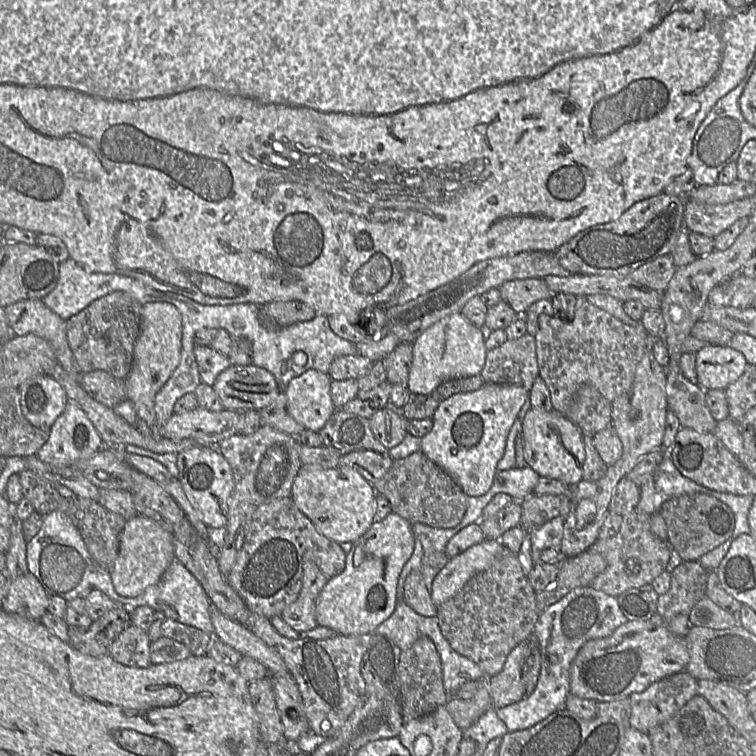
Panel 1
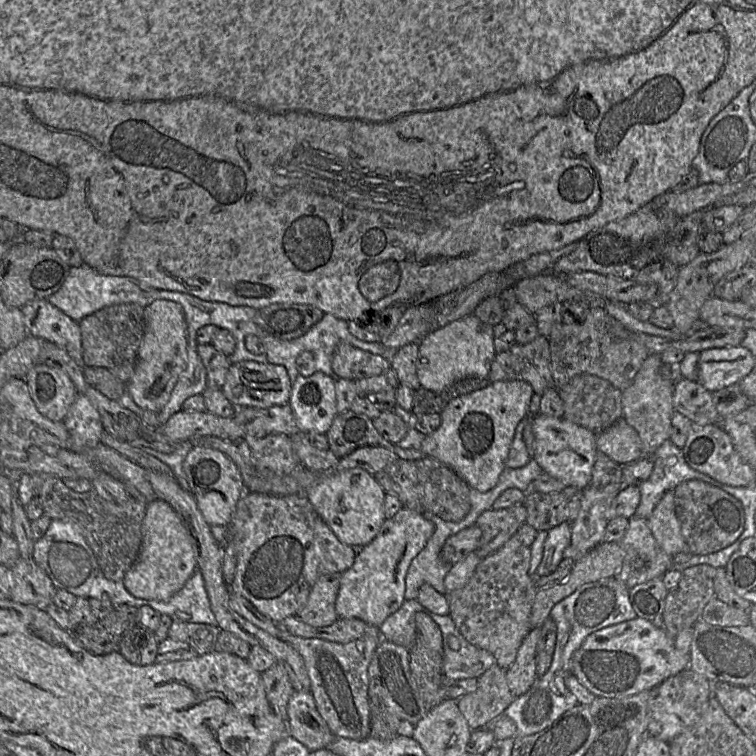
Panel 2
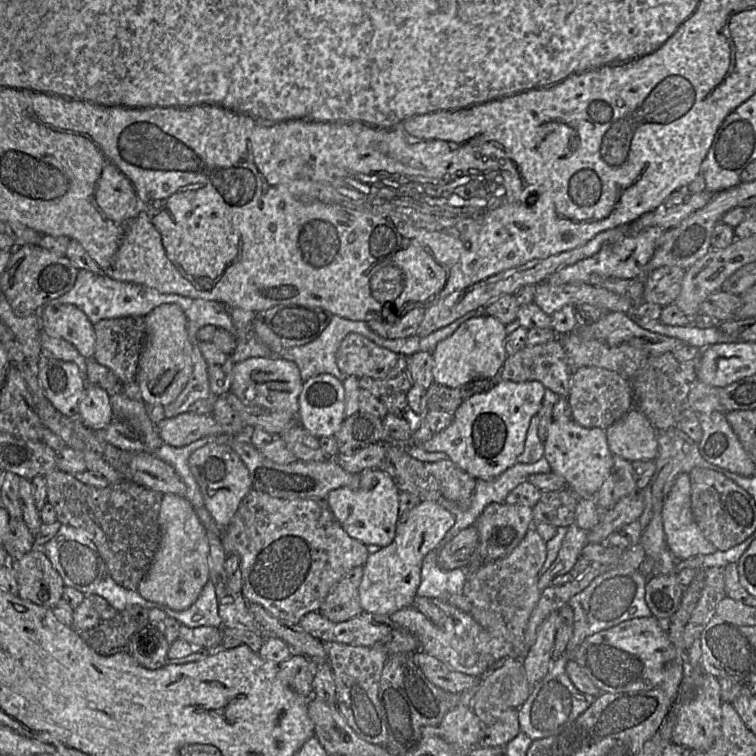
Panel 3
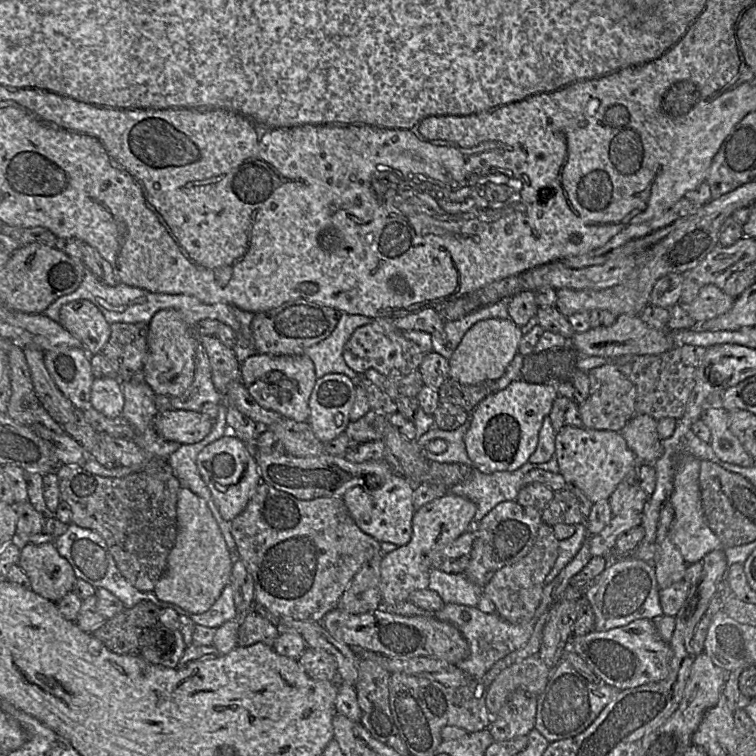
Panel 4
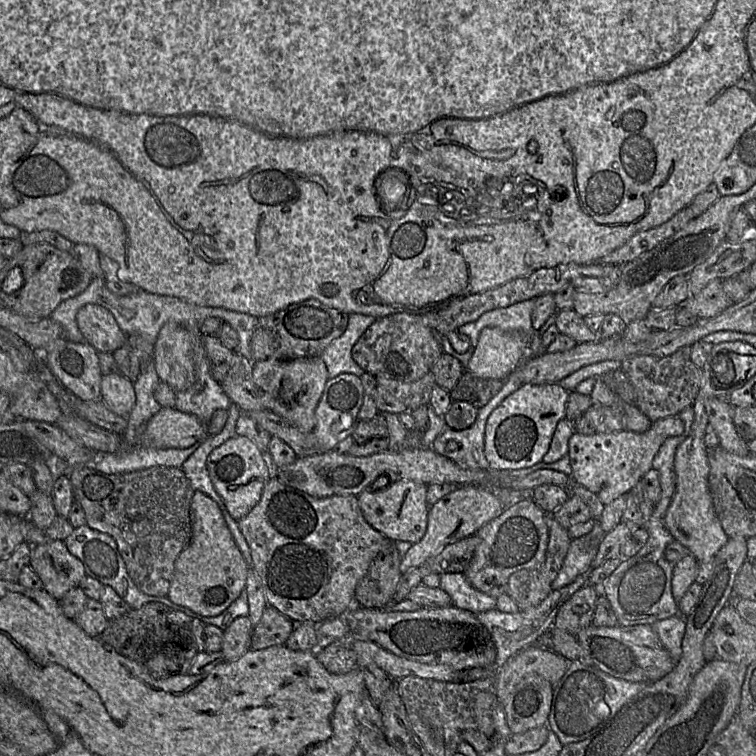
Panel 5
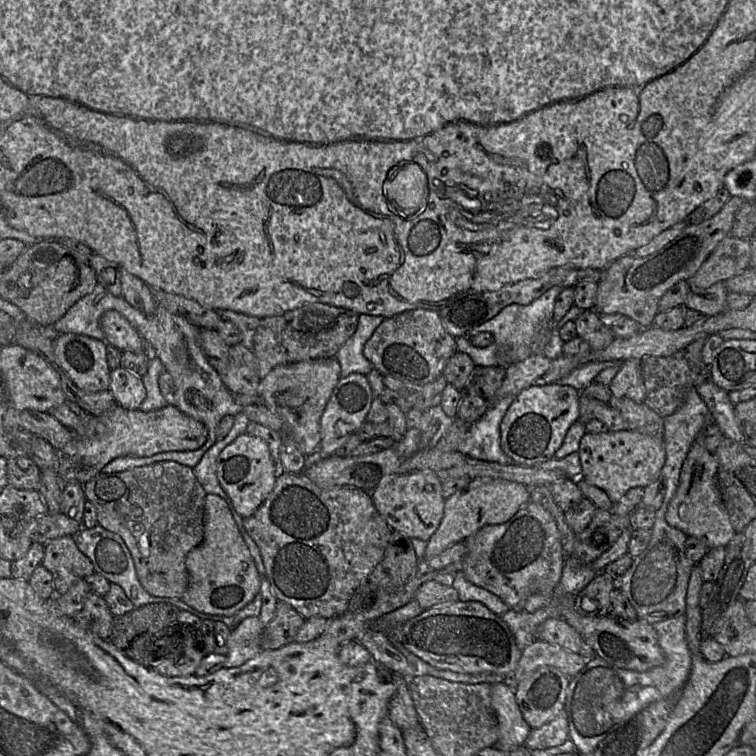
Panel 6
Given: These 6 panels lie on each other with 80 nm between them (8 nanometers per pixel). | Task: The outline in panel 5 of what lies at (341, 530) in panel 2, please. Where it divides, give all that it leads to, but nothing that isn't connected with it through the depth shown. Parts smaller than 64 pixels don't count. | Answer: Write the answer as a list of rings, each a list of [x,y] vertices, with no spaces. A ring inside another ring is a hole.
[[[410,480],[384,482],[383,488],[364,490],[356,497],[364,519],[386,539],[416,543],[422,539],[427,529],[429,505],[426,501],[427,486]]]

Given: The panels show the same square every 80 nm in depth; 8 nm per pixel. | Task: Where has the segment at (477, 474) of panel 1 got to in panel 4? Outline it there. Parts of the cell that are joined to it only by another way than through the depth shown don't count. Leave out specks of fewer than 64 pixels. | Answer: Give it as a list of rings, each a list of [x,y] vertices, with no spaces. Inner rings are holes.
[[[517,380],[505,389],[487,395],[471,412],[470,426],[464,436],[471,464],[483,473],[514,471],[526,464],[535,451],[544,418],[559,396],[553,383]]]

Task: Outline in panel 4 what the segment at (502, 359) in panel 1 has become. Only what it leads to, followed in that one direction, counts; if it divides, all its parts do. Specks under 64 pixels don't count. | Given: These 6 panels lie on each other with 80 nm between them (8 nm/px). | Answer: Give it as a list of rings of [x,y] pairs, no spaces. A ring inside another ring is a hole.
[[[552,349],[524,357],[520,380],[530,383],[560,383],[569,381],[574,389],[574,400],[581,403],[589,394],[587,372],[576,369],[577,356],[572,349]]]

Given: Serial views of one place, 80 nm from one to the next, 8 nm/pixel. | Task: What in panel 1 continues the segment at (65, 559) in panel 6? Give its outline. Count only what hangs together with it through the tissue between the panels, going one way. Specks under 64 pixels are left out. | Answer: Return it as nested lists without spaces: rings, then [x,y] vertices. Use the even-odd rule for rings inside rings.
[[[31,573],[10,580],[2,610],[30,620],[40,620],[47,611],[50,597],[38,579]]]

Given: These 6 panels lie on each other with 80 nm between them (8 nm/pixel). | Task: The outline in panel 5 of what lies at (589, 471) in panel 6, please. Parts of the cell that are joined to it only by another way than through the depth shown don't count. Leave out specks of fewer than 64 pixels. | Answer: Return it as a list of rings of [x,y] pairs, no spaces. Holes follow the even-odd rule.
[[[670,416],[653,422],[644,433],[622,430],[611,433],[584,435],[575,432],[568,442],[567,456],[572,473],[570,478],[597,495],[605,505],[635,487],[643,476],[653,469],[653,460],[664,441],[683,434],[684,424],[678,416]]]

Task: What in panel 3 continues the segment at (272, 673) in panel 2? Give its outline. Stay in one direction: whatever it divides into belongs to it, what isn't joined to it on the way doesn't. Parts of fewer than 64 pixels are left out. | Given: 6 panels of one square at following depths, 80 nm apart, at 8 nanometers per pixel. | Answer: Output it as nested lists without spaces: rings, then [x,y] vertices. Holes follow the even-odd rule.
[[[292,654],[279,664],[280,679],[300,696],[310,698],[317,665],[305,656]]]

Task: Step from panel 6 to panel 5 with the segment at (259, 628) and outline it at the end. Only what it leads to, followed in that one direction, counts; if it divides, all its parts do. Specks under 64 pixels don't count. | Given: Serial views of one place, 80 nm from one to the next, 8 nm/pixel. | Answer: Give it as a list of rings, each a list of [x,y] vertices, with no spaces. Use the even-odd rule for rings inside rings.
[[[238,617],[224,630],[221,649],[224,662],[236,661],[251,649],[253,628],[248,617]]]

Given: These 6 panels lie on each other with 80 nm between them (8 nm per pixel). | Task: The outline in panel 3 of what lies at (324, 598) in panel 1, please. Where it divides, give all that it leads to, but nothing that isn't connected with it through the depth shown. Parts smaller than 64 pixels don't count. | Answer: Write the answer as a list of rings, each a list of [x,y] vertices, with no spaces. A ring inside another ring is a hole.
[[[423,501],[401,515],[393,541],[388,546],[371,552],[363,565],[363,576],[358,589],[362,611],[391,616],[400,609],[413,605],[421,581],[423,559],[439,545],[455,521],[455,515],[435,501]]]

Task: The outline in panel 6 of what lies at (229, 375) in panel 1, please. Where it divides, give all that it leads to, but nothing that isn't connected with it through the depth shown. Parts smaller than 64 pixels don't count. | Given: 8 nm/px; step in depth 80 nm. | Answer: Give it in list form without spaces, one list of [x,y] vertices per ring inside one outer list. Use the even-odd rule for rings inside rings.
[[[333,357],[277,366],[260,380],[258,395],[267,408],[282,420],[284,436],[291,437],[305,456],[319,452],[320,419],[340,378],[341,367]]]

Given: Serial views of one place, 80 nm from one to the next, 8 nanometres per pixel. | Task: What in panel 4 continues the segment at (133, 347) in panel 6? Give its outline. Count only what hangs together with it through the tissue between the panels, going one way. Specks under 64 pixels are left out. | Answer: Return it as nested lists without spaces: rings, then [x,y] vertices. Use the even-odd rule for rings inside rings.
[[[89,300],[64,305],[60,310],[59,323],[83,344],[90,355],[101,353],[110,338],[110,323]]]

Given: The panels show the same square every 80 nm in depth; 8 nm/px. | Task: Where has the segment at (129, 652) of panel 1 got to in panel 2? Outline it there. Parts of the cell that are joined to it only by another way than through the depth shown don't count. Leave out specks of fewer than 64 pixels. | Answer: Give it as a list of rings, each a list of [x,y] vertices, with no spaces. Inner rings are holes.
[[[136,626],[120,641],[118,652],[131,664],[148,666],[156,663],[159,642],[155,631]]]

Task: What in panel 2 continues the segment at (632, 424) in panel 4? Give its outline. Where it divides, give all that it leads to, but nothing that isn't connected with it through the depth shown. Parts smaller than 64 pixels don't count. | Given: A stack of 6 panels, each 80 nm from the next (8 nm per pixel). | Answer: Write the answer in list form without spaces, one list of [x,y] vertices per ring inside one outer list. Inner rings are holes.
[[[623,418],[597,433],[596,446],[598,451],[622,465],[643,457],[642,443],[637,431]]]

